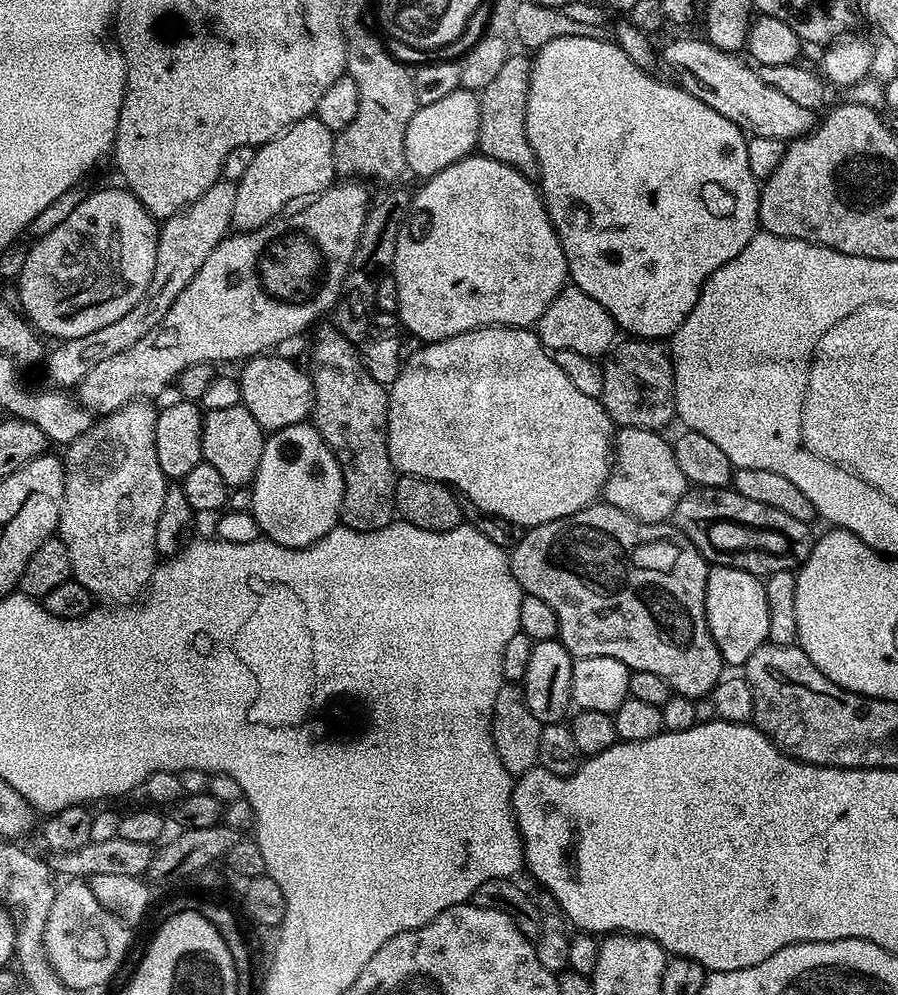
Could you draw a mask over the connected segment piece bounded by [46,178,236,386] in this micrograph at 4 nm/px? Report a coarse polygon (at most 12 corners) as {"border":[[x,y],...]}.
{"border":[[221,178],[159,225],[154,274],[118,322],[57,343],[53,385],[146,338],[233,227]]}

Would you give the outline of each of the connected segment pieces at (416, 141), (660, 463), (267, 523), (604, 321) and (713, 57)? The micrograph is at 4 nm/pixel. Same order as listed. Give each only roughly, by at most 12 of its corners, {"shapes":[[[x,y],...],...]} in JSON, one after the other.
{"shapes":[[[458,87],[417,107],[406,168],[427,178],[473,155],[480,97]],[[620,428],[602,493],[665,523],[690,487],[672,444]],[[311,423],[265,439],[261,533],[308,548],[341,523],[344,475]],[[566,286],[534,331],[553,353],[600,358],[617,343],[606,306]],[[706,38],[662,52],[679,87],[749,137],[791,142],[813,109]]]}

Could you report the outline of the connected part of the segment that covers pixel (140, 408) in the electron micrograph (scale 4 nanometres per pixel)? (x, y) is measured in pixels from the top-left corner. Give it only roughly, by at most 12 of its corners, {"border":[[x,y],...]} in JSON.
{"border":[[135,400],[62,452],[72,576],[131,605],[158,564],[158,411]]}

